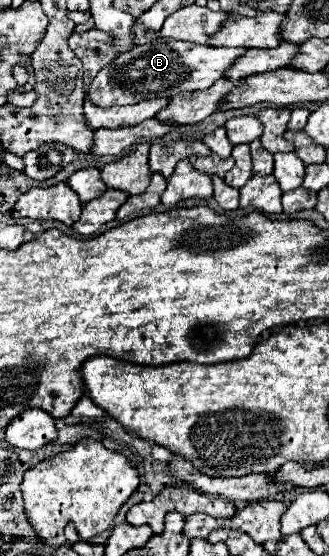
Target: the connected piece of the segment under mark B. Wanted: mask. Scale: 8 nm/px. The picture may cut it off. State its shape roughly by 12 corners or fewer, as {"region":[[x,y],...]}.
{"region":[[156,38],[90,84],[100,108],[206,90],[246,48]]}

